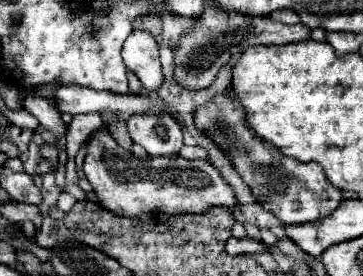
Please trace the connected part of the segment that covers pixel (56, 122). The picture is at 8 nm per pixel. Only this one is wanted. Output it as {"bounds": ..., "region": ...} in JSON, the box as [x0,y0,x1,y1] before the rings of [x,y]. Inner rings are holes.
{"bounds":[23,94,68,139],"region":[[[29,94],[24,99],[23,108],[28,113],[32,113],[40,121],[40,125],[44,129],[48,129],[52,135],[56,135],[58,139],[66,137],[68,125],[62,121],[62,117],[58,115],[58,111],[56,111],[50,100]]]}

